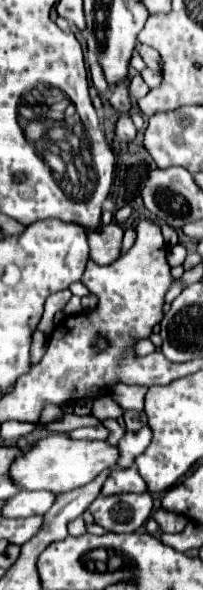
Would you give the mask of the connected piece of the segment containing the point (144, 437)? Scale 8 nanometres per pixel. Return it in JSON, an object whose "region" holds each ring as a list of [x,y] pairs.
{"region":[[[144,426],[138,432],[126,432],[124,438],[118,442],[118,468],[130,468],[134,464],[134,458],[142,454],[150,442],[150,430]]]}

